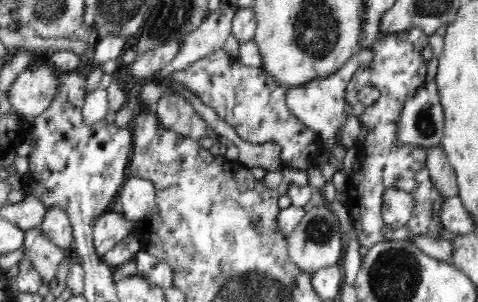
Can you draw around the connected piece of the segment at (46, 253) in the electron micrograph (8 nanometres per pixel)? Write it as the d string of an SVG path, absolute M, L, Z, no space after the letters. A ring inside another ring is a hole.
M41 227L24 231L24 249L31 265L40 273L42 282L49 284L56 276L58 264L67 253L41 233Z

